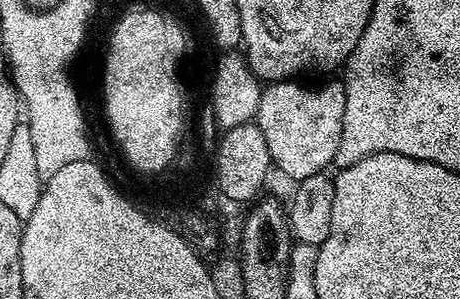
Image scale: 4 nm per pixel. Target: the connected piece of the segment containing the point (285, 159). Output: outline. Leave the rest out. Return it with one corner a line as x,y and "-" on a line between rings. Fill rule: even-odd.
275,81
259,97
257,122
269,145
271,161
276,172
288,175
291,181
313,177
328,170
335,162
337,145
341,145
341,129
345,121
345,90
339,87
302,87
299,81

